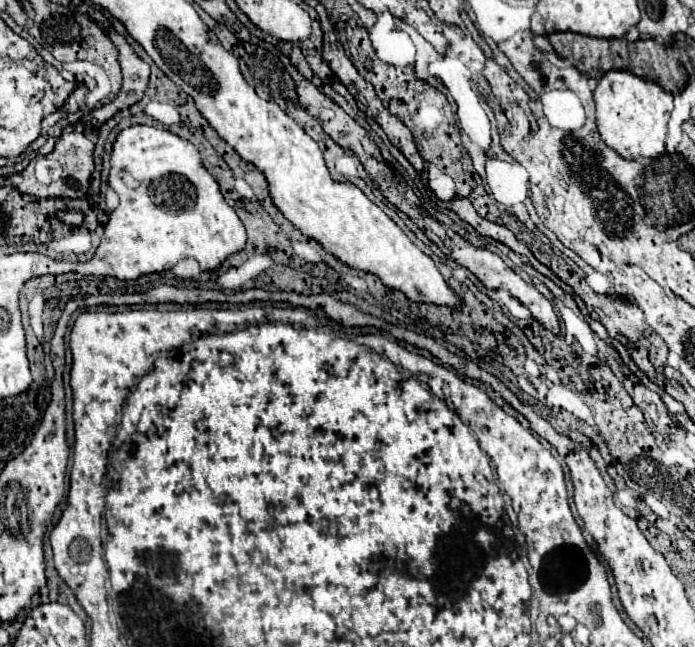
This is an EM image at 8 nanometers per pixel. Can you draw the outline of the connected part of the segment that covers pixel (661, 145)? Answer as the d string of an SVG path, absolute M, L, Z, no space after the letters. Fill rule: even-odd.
M607 71L595 89L595 103L597 103L597 129L601 139L615 149L625 159L637 159L637 157L659 157L665 151L665 139L667 139L667 121L673 111L673 93L665 91L659 83L637 77L629 71Z

